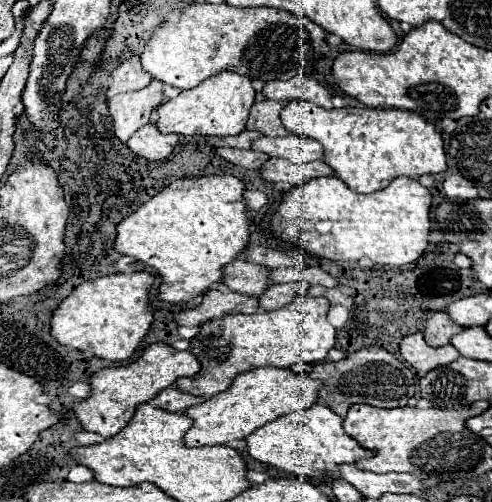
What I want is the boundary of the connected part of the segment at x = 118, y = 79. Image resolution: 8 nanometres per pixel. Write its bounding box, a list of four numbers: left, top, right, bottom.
[106,56,150,98]

